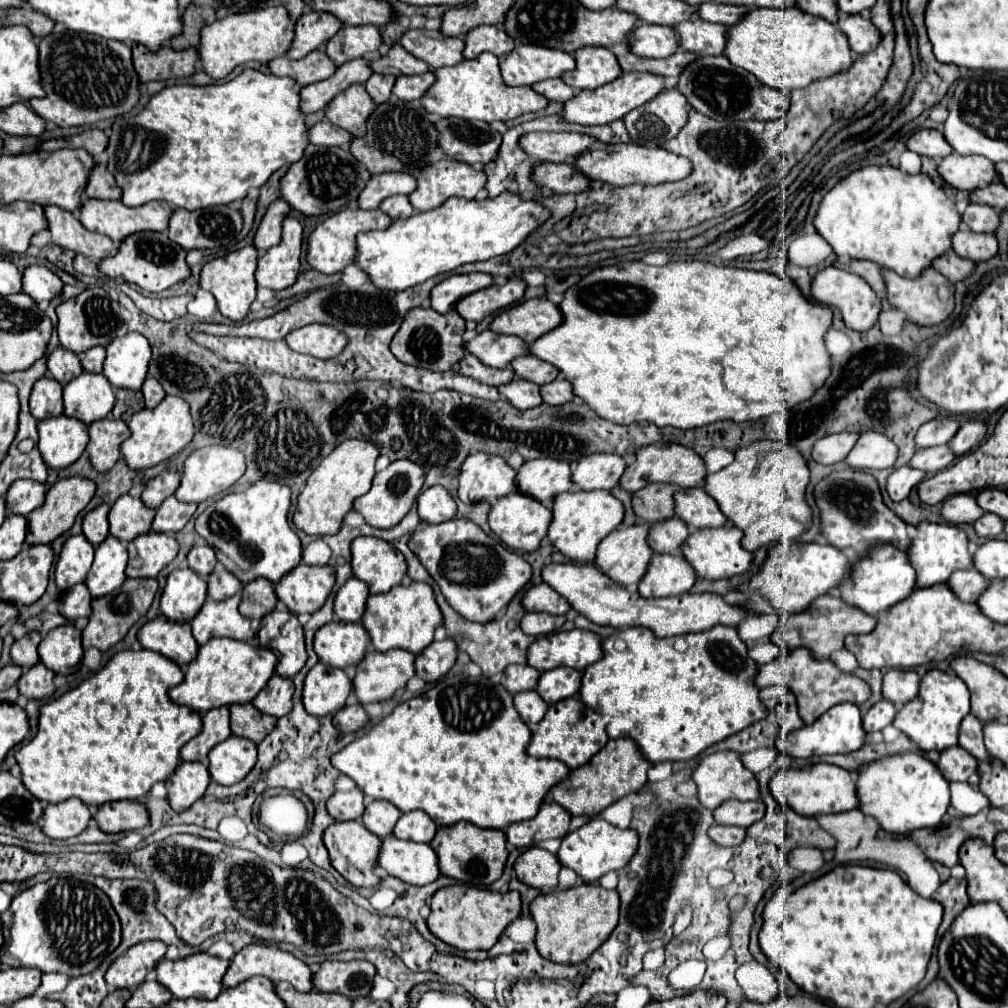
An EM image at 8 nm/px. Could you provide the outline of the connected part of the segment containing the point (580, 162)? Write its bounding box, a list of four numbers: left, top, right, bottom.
[576,143,692,187]

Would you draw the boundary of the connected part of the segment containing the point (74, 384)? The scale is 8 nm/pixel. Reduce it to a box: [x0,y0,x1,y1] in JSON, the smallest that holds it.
[64,371,114,425]

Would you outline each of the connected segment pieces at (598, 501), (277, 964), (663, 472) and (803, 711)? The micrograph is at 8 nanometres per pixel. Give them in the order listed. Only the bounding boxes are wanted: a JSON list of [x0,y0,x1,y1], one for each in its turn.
[[548,491,624,563],[222,945,314,993],[618,441,708,493],[754,649,870,725]]

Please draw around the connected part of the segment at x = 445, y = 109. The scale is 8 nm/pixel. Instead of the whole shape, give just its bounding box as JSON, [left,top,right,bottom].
[420,53,548,121]

